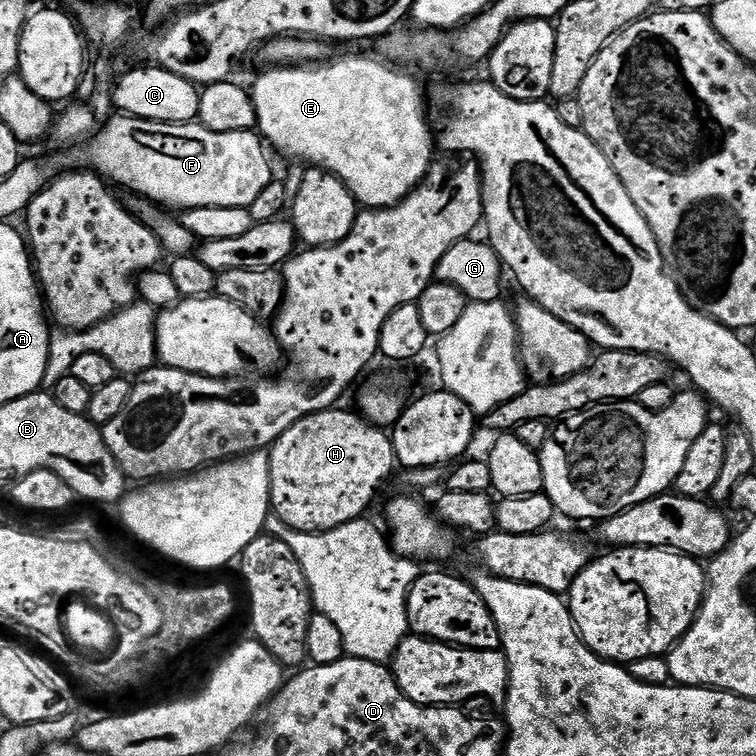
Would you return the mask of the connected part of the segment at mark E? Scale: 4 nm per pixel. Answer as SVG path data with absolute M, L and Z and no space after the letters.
M348 56L323 66L272 66L250 88L259 135L282 155L293 156L293 161L332 173L365 209L392 208L402 202L433 167L434 129L426 111L425 93L420 93L414 77L399 72L404 70L375 59Z

